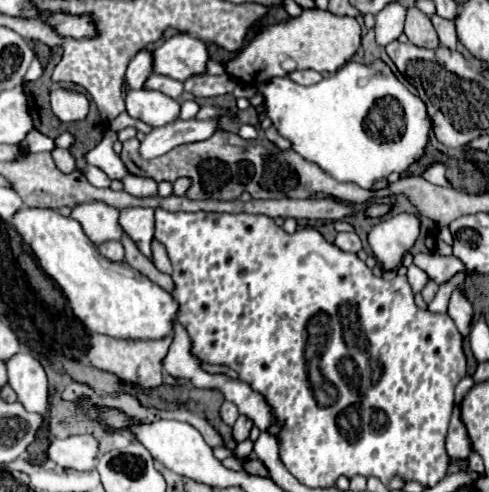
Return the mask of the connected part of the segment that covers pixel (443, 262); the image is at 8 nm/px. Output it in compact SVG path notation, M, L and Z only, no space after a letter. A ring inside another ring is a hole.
M420 253L416 259L418 259L416 265L420 265L430 275L430 279L434 279L438 285L448 282L458 271L464 269L464 265L460 263L460 259L454 255L445 257L436 255L436 253L434 255ZM430 257L432 257L432 263L430 263Z

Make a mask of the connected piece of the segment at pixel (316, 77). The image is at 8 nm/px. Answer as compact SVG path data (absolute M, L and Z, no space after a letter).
M308 69L308 71L292 71L288 77L294 83L300 83L300 85L312 85L312 83L318 83L322 79L322 75L318 71L312 71L312 69Z

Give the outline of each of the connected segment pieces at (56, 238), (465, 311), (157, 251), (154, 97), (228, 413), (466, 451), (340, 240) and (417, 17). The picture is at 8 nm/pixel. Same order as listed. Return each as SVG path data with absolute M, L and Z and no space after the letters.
M22 207L14 213L10 225L32 249L40 269L60 285L72 313L88 331L116 339L162 339L170 335L176 319L176 301L172 295L140 275L140 271L128 267L126 261L112 263L104 259L78 221L54 209Z
M454 291L452 297L450 297L448 315L450 315L452 321L456 323L460 335L462 335L462 337L468 337L468 333L470 333L470 323L472 323L472 305L468 303L468 299L466 299L460 291Z
M152 243L152 253L154 253L154 265L158 271L162 273L170 273L172 271L172 265L168 263L168 257L164 255L164 247L160 247L160 243Z
M128 91L126 111L148 123L150 127L162 127L178 119L180 103L160 91Z
M224 401L222 403L222 407L220 407L220 417L222 417L222 421L226 423L226 425L234 425L234 421L238 419L238 409L236 409L236 405L234 403L230 403L230 401Z
M460 413L452 415L446 447L448 447L448 455L452 455L452 459L466 459L472 453L472 443L470 443L470 437L462 423Z
M338 233L336 241L334 241L342 251L350 251L350 253L358 253L362 249L360 237L356 233Z
M408 7L406 13L406 25L404 25L404 33L408 35L408 41L416 47L424 47L424 49L438 49L440 41L436 37L436 31L430 23L430 17L424 15L420 9L416 7Z

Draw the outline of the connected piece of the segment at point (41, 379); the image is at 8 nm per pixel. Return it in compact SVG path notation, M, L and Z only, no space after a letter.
M20 351L6 361L8 385L16 391L18 401L34 413L48 411L48 379L40 361L30 351Z

